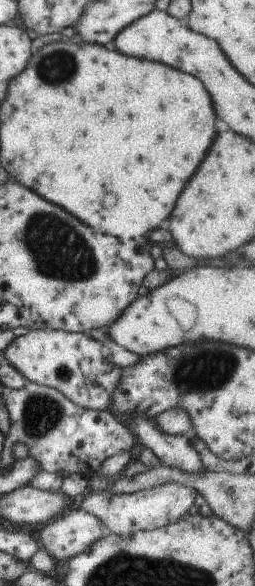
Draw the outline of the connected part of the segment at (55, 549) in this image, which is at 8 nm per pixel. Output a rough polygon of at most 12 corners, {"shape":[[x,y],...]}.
{"shape":[[72,509],[49,521],[39,542],[66,564],[107,532],[95,514]]}

